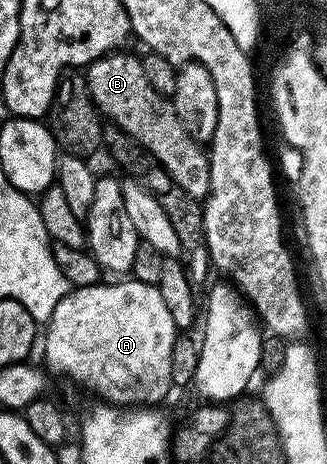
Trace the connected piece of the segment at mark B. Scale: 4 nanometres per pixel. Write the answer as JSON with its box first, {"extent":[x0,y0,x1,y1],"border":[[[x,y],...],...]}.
{"extent":[87,52,210,199],"border":[[[128,52],[107,53],[87,66],[88,90],[100,110],[101,118],[126,131],[126,135],[150,151],[154,160],[160,162],[160,166],[172,176],[178,187],[182,187],[182,191],[186,191],[186,195],[197,199],[207,197],[210,191],[210,163],[205,146],[195,141],[186,127],[182,127],[182,119],[178,119],[171,100],[150,87],[143,60]]]}

